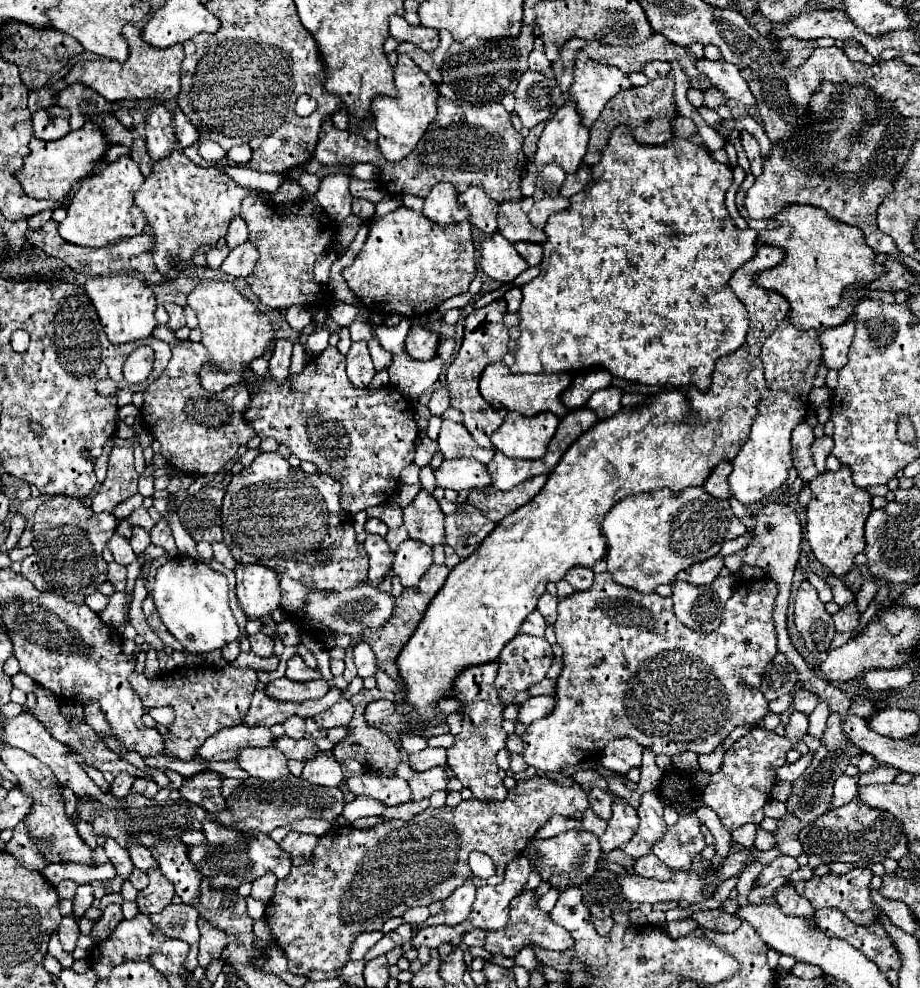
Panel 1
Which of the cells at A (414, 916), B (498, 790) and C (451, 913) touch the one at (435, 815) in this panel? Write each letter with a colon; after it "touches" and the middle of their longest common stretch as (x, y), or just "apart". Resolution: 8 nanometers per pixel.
A: touches (413, 907)
B: touches (492, 800)
C: touches (462, 884)

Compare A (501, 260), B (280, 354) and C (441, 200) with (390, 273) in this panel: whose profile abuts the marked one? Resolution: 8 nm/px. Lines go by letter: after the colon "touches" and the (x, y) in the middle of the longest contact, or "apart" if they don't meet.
A: touches (478, 261)
B: apart
C: touches (441, 224)

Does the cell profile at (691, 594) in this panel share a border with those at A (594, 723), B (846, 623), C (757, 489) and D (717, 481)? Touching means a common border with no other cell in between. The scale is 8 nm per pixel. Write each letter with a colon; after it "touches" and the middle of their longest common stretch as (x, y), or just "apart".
A: touches (697, 630)
B: apart
C: apart
D: apart

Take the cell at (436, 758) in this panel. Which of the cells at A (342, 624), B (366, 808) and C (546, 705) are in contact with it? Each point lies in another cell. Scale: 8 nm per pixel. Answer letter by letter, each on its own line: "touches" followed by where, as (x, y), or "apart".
A: apart
B: apart
C: apart

